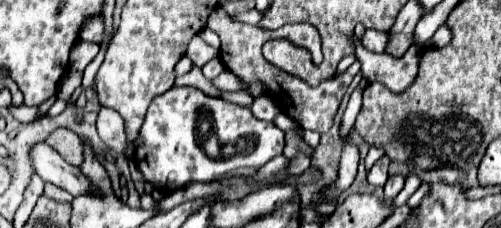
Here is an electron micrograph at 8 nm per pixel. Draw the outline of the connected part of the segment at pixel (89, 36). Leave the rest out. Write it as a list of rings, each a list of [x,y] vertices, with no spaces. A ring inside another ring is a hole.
[[[92,18],[90,22],[86,22],[82,28],[82,40],[100,44],[104,40],[104,24],[98,18]]]

